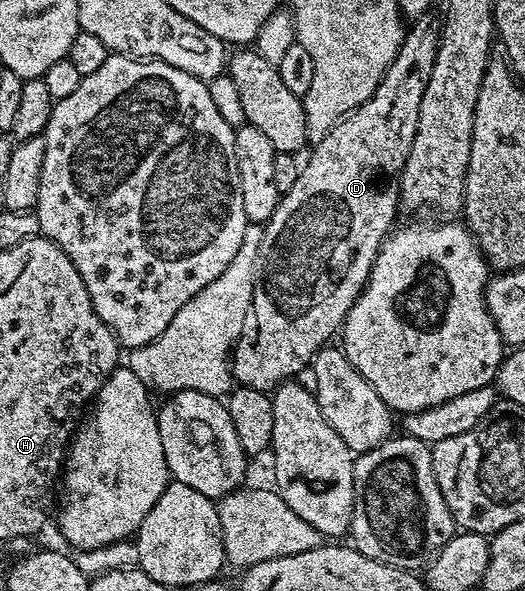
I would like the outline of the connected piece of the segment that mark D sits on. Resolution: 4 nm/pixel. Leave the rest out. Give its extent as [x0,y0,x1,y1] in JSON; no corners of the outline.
[231,28,439,393]

